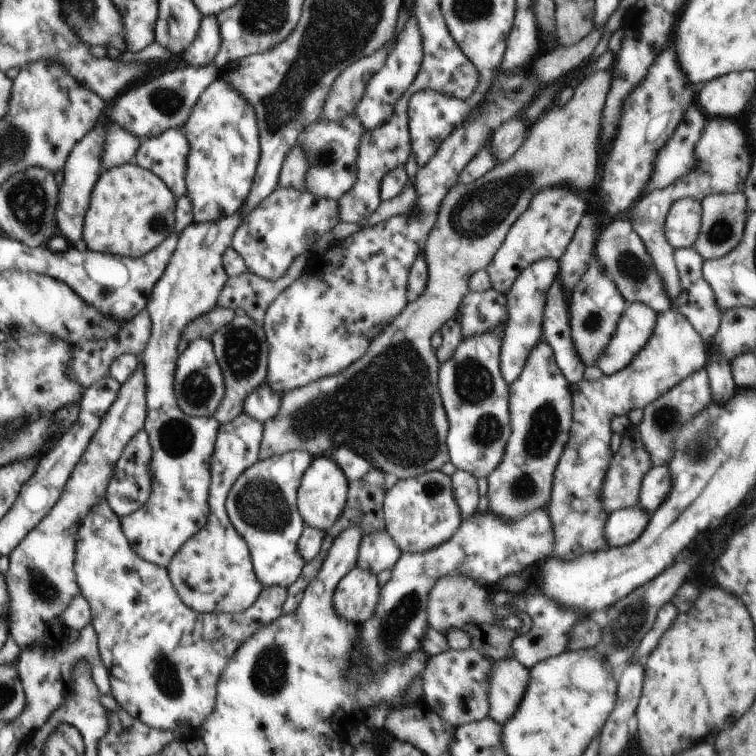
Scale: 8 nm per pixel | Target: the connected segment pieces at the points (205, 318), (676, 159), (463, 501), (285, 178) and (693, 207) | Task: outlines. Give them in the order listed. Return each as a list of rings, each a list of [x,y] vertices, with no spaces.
[[[216,306],[210,312],[188,322],[180,334],[180,340],[184,340],[187,344],[198,338],[212,340],[214,333],[225,327],[226,324],[230,324],[235,315],[236,312],[230,308]]]
[[[696,104],[688,106],[688,110],[684,112],[684,118],[678,124],[678,128],[674,130],[674,134],[664,144],[664,148],[660,148],[656,154],[654,172],[652,172],[650,182],[646,184],[645,193],[670,186],[678,178],[682,178],[686,172],[692,172],[696,168],[696,166],[692,166],[694,144],[698,142],[704,120],[706,118],[702,114],[702,110],[698,110]]]
[[[458,469],[451,476],[454,498],[460,509],[461,520],[470,518],[472,514],[478,512],[478,502],[480,495],[478,494],[478,482],[475,476],[469,472]]]
[[[296,143],[286,154],[277,186],[282,188],[306,188],[306,172],[310,168],[310,160],[302,150],[302,144]]]
[[[686,197],[672,204],[666,217],[664,230],[666,230],[666,238],[670,246],[674,249],[683,249],[696,244],[701,226],[701,201]]]

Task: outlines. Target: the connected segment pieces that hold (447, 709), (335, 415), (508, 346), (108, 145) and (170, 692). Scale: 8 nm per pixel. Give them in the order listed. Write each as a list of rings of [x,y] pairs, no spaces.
[[[476,648],[447,650],[431,656],[422,673],[423,699],[438,716],[452,726],[462,726],[482,720],[490,710],[488,704],[488,674],[494,660],[478,652]]]
[[[596,70],[592,73],[592,76],[588,75],[580,84],[577,85],[576,90],[574,90],[574,95],[566,104],[562,106],[552,105],[538,120],[530,125],[528,136],[524,140],[524,144],[518,148],[518,150],[506,160],[505,163],[500,163],[494,170],[490,170],[488,174],[482,176],[481,179],[478,179],[473,186],[468,184],[456,184],[454,185],[445,196],[445,199],[442,200],[441,206],[439,207],[438,220],[436,224],[430,230],[428,235],[428,240],[426,240],[424,256],[427,260],[428,265],[428,280],[426,285],[426,290],[424,294],[418,300],[410,301],[402,312],[386,326],[384,333],[379,334],[377,337],[374,337],[374,340],[370,341],[369,348],[366,349],[366,352],[362,355],[362,358],[359,358],[350,364],[348,368],[345,368],[344,371],[338,372],[338,374],[325,376],[316,382],[308,383],[307,385],[289,390],[282,395],[282,402],[280,402],[280,410],[278,414],[272,418],[272,420],[267,420],[264,423],[264,432],[262,437],[262,444],[260,444],[260,454],[259,460],[266,460],[271,456],[282,456],[292,452],[293,450],[306,450],[310,453],[312,458],[319,456],[328,456],[331,455],[332,451],[337,449],[338,446],[354,446],[354,448],[360,448],[368,454],[368,458],[374,458],[372,462],[376,462],[380,466],[380,470],[390,473],[391,475],[396,476],[399,479],[412,478],[413,476],[420,476],[425,472],[434,472],[440,471],[442,466],[450,460],[447,444],[447,436],[449,431],[449,421],[444,410],[443,402],[438,388],[438,377],[439,369],[438,363],[439,360],[436,358],[436,350],[432,348],[430,340],[432,336],[448,322],[451,318],[454,318],[458,314],[460,303],[466,293],[469,291],[469,280],[470,277],[480,269],[485,269],[492,260],[496,251],[502,246],[510,227],[518,220],[518,217],[526,212],[530,204],[530,200],[534,198],[534,194],[542,188],[554,188],[554,186],[562,186],[562,188],[568,188],[572,192],[576,192],[578,196],[592,190],[592,184],[596,182],[596,174],[598,174],[598,136],[600,136],[600,120],[602,120],[602,108],[604,108],[604,100],[606,100],[606,94],[610,90],[610,72],[606,70]]]
[[[551,258],[537,260],[526,270],[522,270],[522,274],[518,274],[516,282],[505,294],[506,302],[508,302],[508,322],[505,324],[499,362],[502,378],[508,384],[518,380],[518,376],[522,374],[522,370],[526,366],[526,360],[528,360],[530,352],[542,340],[544,307],[546,306],[548,291],[558,274],[559,264],[557,260]]]
[[[108,126],[108,134],[104,138],[104,150],[102,150],[102,169],[108,170],[112,167],[122,166],[134,158],[140,148],[140,138],[132,136],[122,126]]]
[[[102,498],[102,500],[82,518],[82,523],[78,526],[78,532],[76,532],[75,548],[74,572],[76,574],[76,580],[81,595],[86,598],[88,604],[91,605],[91,625],[97,634],[100,658],[102,658],[102,662],[109,672],[110,686],[112,686],[111,695],[114,697],[114,700],[116,700],[121,708],[128,712],[130,716],[137,717],[138,720],[142,720],[144,724],[148,724],[150,728],[156,728],[156,730],[172,730],[172,732],[176,733],[180,732],[184,740],[196,736],[202,723],[210,716],[211,712],[214,712],[217,695],[216,686],[218,686],[218,680],[220,680],[220,676],[222,676],[222,670],[228,666],[230,658],[236,654],[240,644],[244,644],[244,640],[248,640],[254,632],[258,632],[258,628],[262,628],[262,626],[266,626],[266,624],[270,624],[270,622],[274,622],[274,620],[278,620],[278,616],[282,616],[284,602],[286,602],[286,596],[288,596],[287,588],[283,586],[263,587],[256,602],[238,615],[195,612],[180,600],[180,596],[178,596],[170,580],[167,568],[146,562],[146,560],[142,560],[140,556],[134,552],[129,544],[129,540],[124,536],[124,532],[122,532],[119,516],[110,508],[106,498]]]

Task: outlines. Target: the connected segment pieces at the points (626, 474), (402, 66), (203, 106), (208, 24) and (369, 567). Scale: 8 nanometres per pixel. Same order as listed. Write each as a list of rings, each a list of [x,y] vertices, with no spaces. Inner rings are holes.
[[[632,426],[628,432],[621,437],[620,448],[618,452],[612,455],[610,468],[608,468],[604,484],[602,484],[602,490],[600,490],[602,506],[606,508],[608,515],[616,510],[630,508],[639,504],[638,495],[640,494],[642,478],[644,478],[646,472],[650,472],[653,467],[650,454],[646,452],[642,440],[639,440],[637,427]]]
[[[412,14],[410,20],[406,22],[406,28],[396,36],[396,44],[394,44],[394,48],[390,50],[390,56],[386,58],[386,64],[380,68],[378,74],[374,74],[374,76],[370,78],[370,82],[366,84],[364,96],[362,96],[362,100],[358,102],[358,106],[356,106],[354,115],[360,120],[362,128],[368,132],[374,132],[374,128],[382,128],[382,124],[386,124],[386,120],[390,120],[390,116],[395,113],[396,103],[402,98],[404,92],[412,86],[412,82],[416,80],[422,59],[422,35],[418,20],[416,20],[416,17]]]
[[[218,77],[202,92],[182,128],[190,144],[186,186],[192,200],[193,222],[218,222],[236,214],[252,190],[260,160],[260,136],[254,106],[244,100],[234,86]]]
[[[203,16],[200,28],[198,28],[198,36],[190,44],[190,48],[186,48],[186,52],[181,54],[182,60],[189,65],[206,66],[216,58],[221,44],[222,38],[217,17]]]
[[[385,529],[364,535],[358,549],[358,564],[361,569],[375,575],[392,570],[400,560],[401,550]]]

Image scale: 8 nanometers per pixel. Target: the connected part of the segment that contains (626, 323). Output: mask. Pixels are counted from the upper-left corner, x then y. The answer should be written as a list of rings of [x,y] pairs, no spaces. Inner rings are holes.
[[[640,302],[629,303],[596,366],[605,375],[624,370],[654,334],[656,318],[658,313],[654,308]]]

